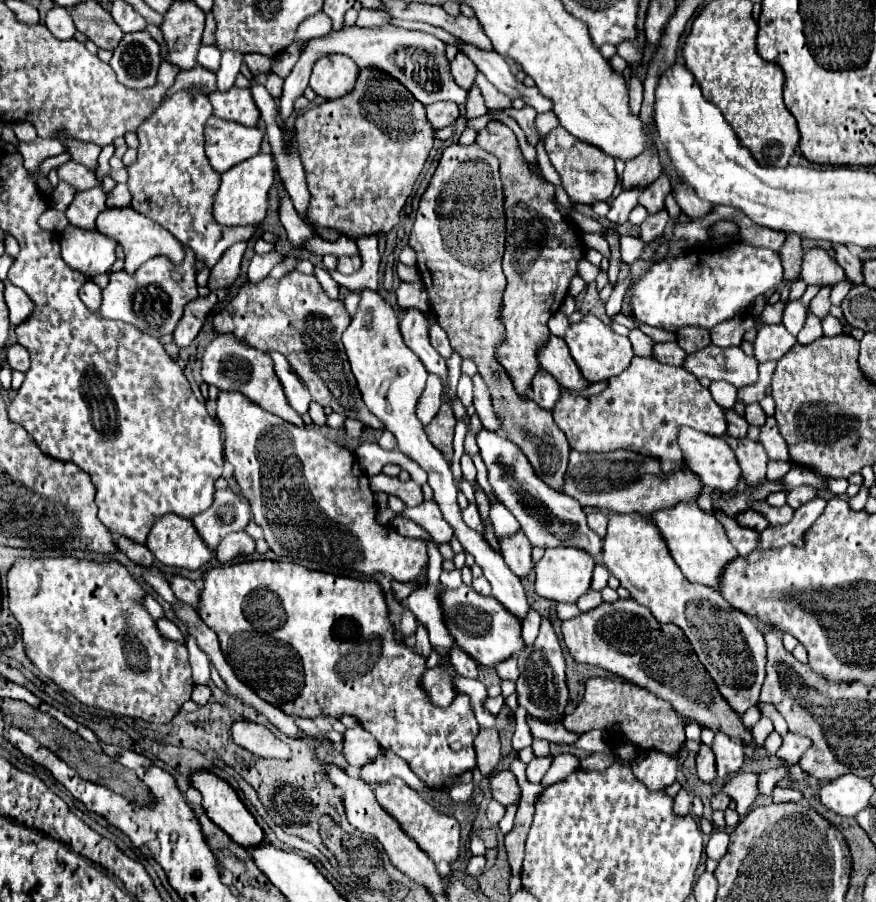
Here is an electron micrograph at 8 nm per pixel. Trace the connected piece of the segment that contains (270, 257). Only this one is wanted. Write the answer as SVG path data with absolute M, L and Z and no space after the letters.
M268 252L268 254L256 254L250 262L250 268L248 268L248 278L250 280L262 280L270 274L270 270L282 262L284 256L280 252Z

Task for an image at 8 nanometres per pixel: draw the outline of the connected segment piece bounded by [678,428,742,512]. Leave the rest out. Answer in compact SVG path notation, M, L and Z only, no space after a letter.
M680 428L678 440L680 440L680 446L684 450L684 456L686 456L688 466L700 476L700 480L704 484L704 489L697 500L697 504L705 512L712 512L712 492L714 490L720 490L720 492L726 494L726 492L730 492L730 490L734 490L738 486L738 480L740 480L742 472L740 472L736 454L734 454L734 450L728 446L728 442L724 438L708 436L708 434L696 432L692 428Z

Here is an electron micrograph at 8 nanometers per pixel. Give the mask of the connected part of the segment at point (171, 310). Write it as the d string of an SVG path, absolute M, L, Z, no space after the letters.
M186 248L186 260L180 266L174 266L168 258L158 256L148 260L146 264L140 266L140 272L136 276L128 276L124 270L122 272L112 272L110 274L110 284L102 290L104 300L100 314L104 318L112 320L122 320L128 324L134 324L142 332L150 336L166 336L172 334L176 324L180 322L182 310L190 300L198 298L196 290L196 272L194 272L196 260L192 260L192 252Z

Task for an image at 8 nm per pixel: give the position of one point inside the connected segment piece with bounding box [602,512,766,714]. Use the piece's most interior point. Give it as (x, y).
(728, 643)

